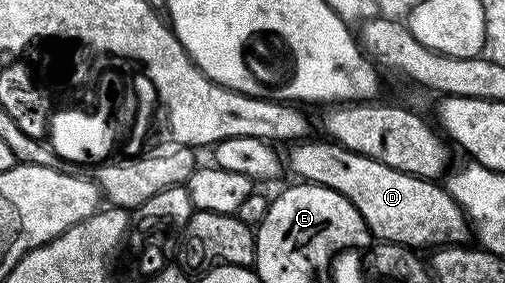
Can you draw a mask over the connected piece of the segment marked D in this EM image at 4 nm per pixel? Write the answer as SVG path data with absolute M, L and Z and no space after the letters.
M302 141L291 146L290 167L298 174L299 180L307 183L317 183L320 187L327 187L348 200L354 206L355 212L366 222L366 227L375 235L375 240L384 243L400 243L403 247L419 249L418 247L437 248L439 245L462 245L471 238L472 227L463 207L449 194L445 186L429 179L417 179L403 171L392 169L380 161L367 155L357 155L347 147L333 141L314 143Z

